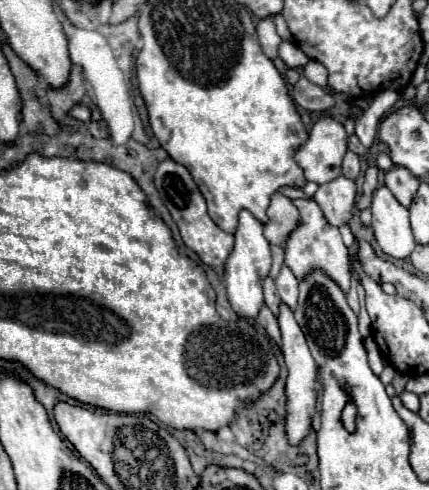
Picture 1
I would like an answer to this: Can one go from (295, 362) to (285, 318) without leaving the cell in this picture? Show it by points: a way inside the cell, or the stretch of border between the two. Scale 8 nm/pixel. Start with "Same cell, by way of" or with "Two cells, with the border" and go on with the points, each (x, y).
Same cell, by way of (291, 358)

